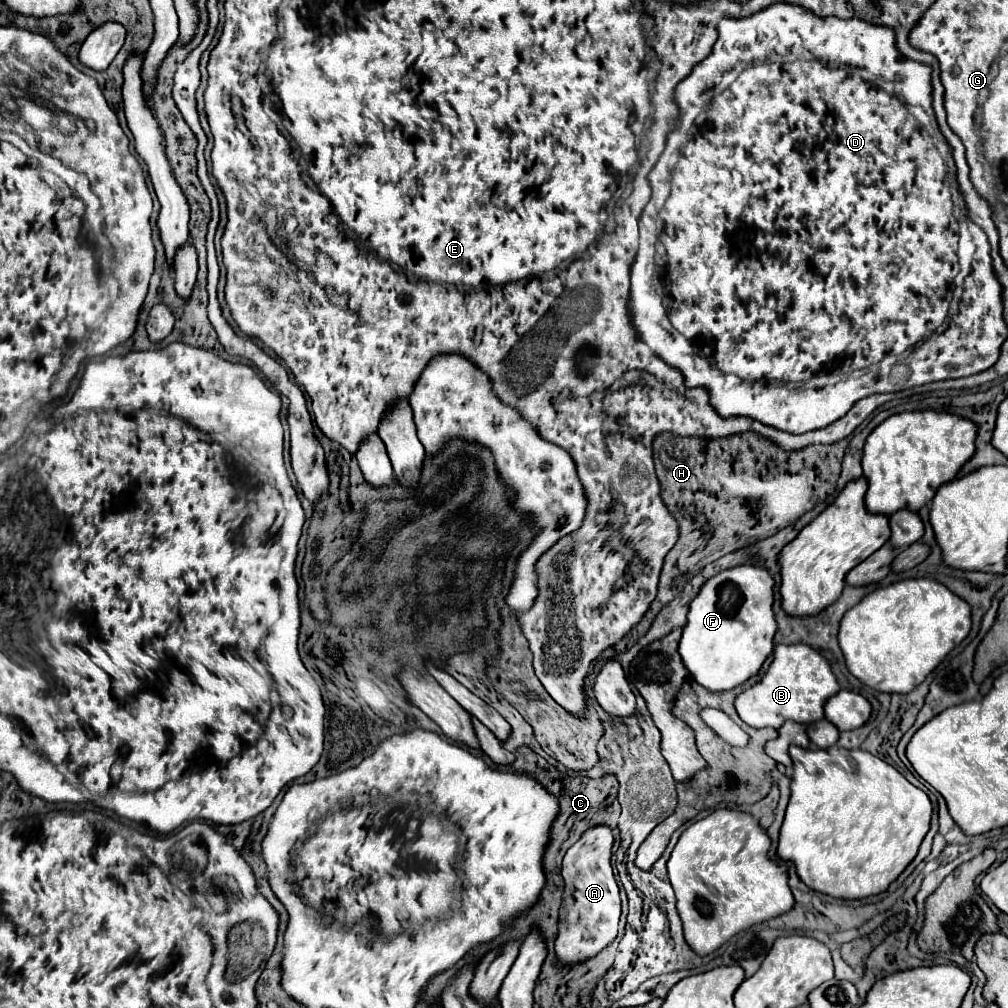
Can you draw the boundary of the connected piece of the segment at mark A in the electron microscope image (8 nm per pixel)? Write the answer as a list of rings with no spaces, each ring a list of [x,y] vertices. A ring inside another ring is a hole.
[[[598,825],[588,829],[574,847],[570,847],[562,861],[564,877],[564,901],[560,909],[560,933],[556,939],[558,961],[576,965],[584,959],[594,957],[606,945],[610,945],[618,933],[620,919],[620,897],[618,885],[610,867],[612,855],[612,831],[610,827]]]

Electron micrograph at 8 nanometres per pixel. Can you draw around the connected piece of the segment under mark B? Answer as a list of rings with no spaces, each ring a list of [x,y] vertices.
[[[776,645],[774,661],[760,683],[742,691],[736,697],[736,711],[740,719],[750,727],[774,727],[778,729],[784,721],[814,723],[824,719],[824,703],[840,691],[838,679],[830,663],[810,645]]]

